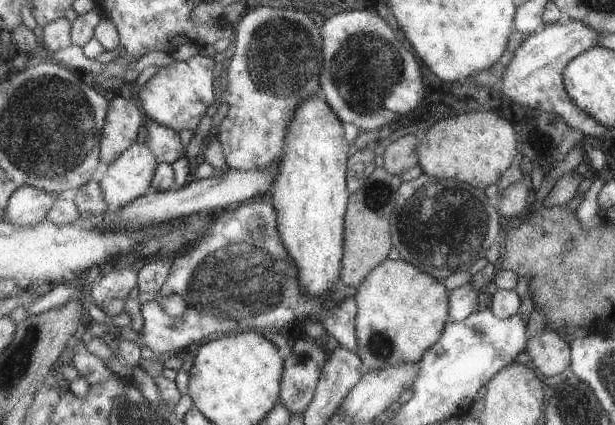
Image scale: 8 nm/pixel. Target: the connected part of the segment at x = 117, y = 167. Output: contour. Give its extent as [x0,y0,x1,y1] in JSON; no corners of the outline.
[101,143,159,209]

